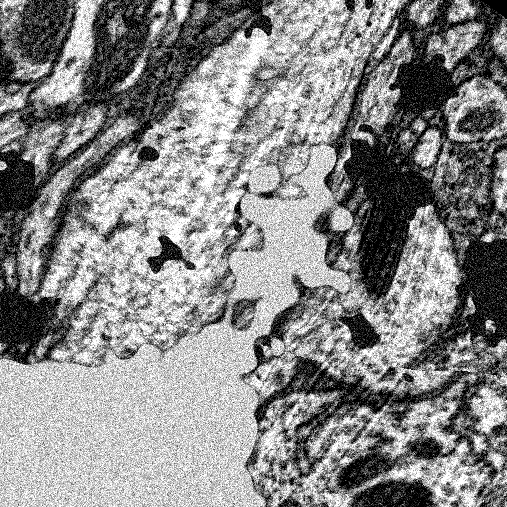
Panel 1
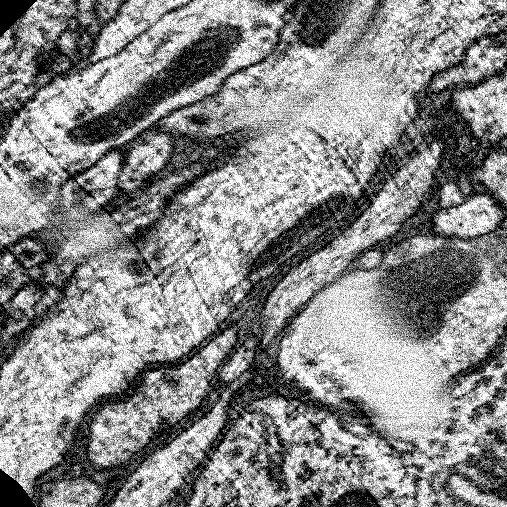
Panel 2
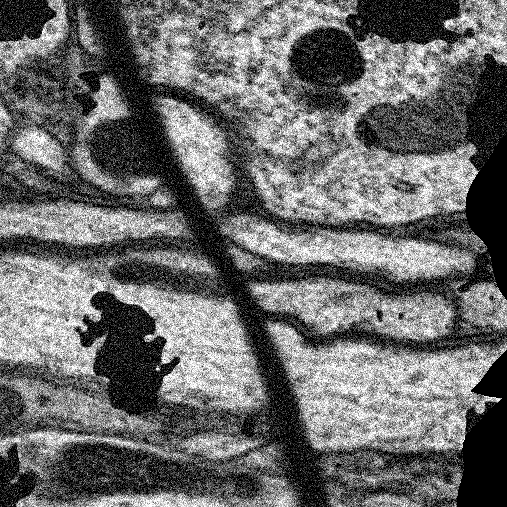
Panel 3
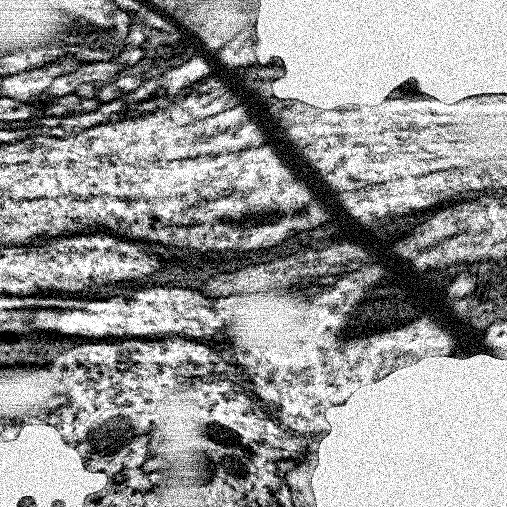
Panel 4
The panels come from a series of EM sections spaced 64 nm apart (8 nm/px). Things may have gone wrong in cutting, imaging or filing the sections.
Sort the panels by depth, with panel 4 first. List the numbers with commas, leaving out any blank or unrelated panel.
4, 1, 3, 2

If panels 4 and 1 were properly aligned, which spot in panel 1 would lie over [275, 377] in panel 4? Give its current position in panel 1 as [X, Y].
[343, 350]

